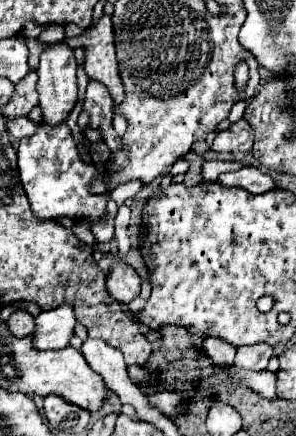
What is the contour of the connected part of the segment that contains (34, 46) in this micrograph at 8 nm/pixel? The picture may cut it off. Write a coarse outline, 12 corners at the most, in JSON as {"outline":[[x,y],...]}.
{"outline":[[21,38],[29,48],[29,66],[39,66],[43,44],[35,38]]}

